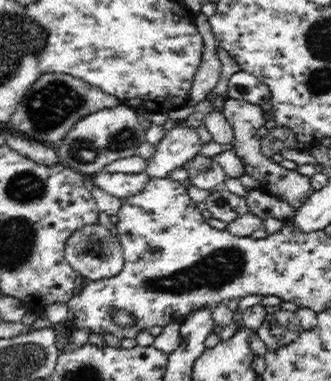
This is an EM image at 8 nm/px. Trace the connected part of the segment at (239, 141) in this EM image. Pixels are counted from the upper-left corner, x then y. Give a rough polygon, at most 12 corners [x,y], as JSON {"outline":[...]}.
{"outline":[[227,98],[232,151],[259,189],[297,210],[309,177],[265,155],[257,131],[269,109]]}

